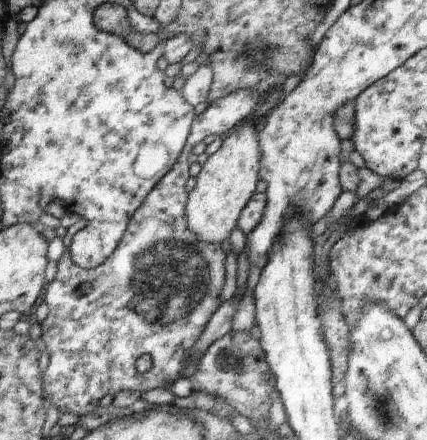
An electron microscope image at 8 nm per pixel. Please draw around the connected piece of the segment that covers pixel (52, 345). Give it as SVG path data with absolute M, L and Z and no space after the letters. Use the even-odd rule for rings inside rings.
M237 90L233 94L227 94L219 100L213 100L203 114L195 116L191 122L191 132L185 142L185 148L181 156L177 158L175 166L153 186L153 190L147 194L145 202L139 206L139 210L131 216L127 230L113 252L113 256L99 268L87 270L81 268L77 262L73 262L71 254L71 242L83 234L83 230L89 226L89 220L81 218L75 226L67 228L67 234L63 238L65 252L61 260L57 262L57 278L47 284L43 290L43 302L49 306L49 316L41 322L41 338L45 342L45 348L51 356L49 366L45 370L45 394L49 404L53 404L61 416L71 414L77 418L83 418L87 414L97 412L101 398L105 396L117 396L119 392L131 390L131 392L145 392L155 388L171 388L173 382L179 378L191 380L195 370L201 364L203 356L193 356L193 346L199 342L201 332L205 330L209 318L217 312L221 302L221 290L225 286L225 252L219 248L219 244L207 244L197 242L197 234L193 234L185 220L185 204L187 204L187 192L185 182L189 178L187 170L187 156L191 154L191 148L197 146L205 136L217 136L219 140L227 136L239 120L245 120L249 114L255 112L263 98L253 90ZM141 354L151 356L151 368L139 374L135 370L135 360Z

